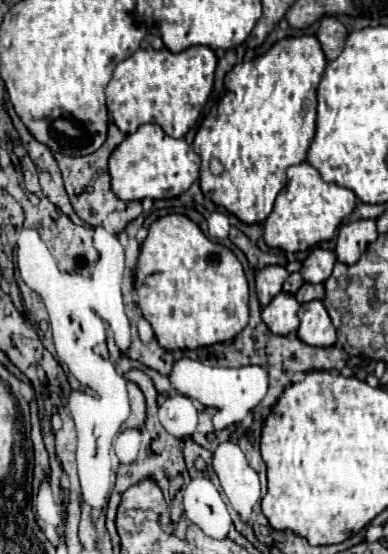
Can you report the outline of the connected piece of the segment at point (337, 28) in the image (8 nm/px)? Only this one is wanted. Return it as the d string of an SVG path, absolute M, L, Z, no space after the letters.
M323 17L321 25L319 25L319 31L317 31L317 39L321 43L321 49L327 57L327 61L333 61L333 59L337 59L337 55L345 47L347 29L335 17Z

